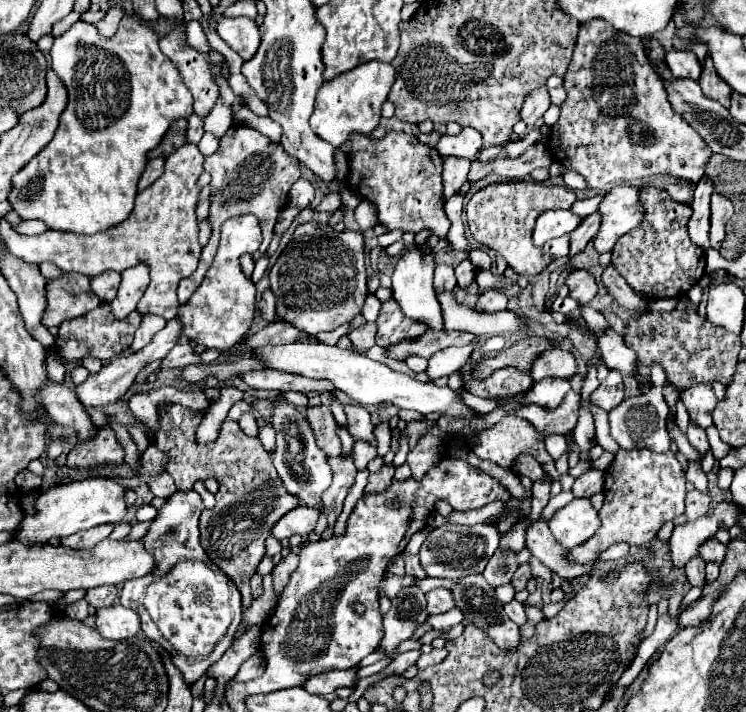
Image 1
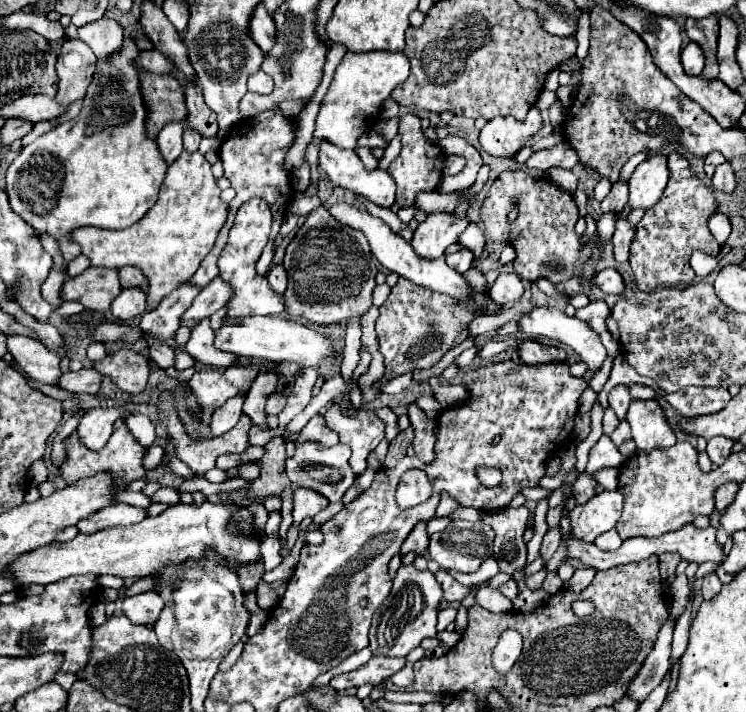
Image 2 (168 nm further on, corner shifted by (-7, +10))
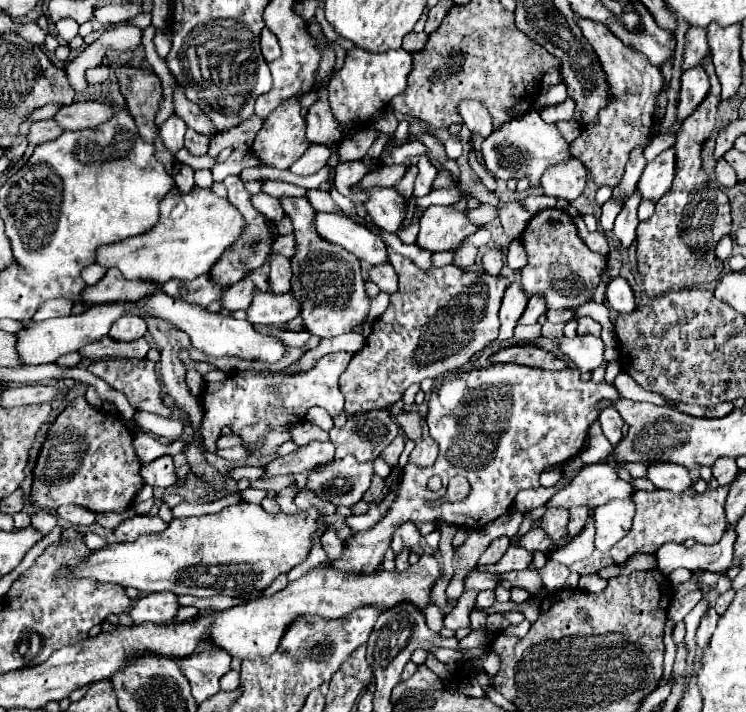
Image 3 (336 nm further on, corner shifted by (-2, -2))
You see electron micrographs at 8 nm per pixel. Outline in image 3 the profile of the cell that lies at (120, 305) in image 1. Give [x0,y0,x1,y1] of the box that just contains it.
[108,314,146,342]

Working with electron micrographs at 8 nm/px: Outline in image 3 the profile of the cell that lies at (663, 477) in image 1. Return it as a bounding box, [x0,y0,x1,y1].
[610,484,730,564]

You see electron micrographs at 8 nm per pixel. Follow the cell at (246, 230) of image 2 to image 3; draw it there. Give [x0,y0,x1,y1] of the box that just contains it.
[246,292,300,324]

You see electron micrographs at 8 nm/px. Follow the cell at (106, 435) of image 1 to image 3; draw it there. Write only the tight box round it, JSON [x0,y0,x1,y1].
[30,398,144,512]

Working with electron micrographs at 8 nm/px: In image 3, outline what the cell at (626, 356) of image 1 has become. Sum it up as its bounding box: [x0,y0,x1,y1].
[578,318,600,336]

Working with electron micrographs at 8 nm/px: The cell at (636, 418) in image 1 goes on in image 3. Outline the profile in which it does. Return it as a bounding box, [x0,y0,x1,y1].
[646,462,692,492]

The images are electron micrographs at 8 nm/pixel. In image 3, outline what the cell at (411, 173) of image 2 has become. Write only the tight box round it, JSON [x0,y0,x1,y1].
[392,164,418,200]

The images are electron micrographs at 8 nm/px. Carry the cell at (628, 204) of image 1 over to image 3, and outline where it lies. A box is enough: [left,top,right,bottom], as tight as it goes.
[638,148,674,204]

